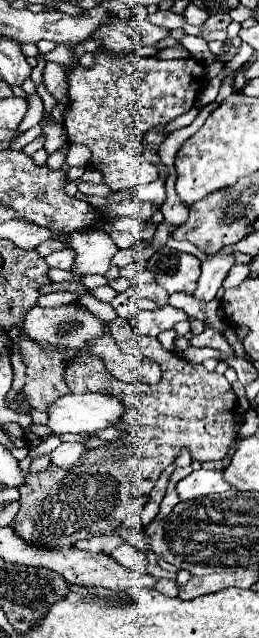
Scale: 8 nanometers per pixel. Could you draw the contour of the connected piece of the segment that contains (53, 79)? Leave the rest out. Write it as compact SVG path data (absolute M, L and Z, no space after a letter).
M47 62L43 70L43 83L47 91L57 101L66 101L68 98L68 83L61 65Z

